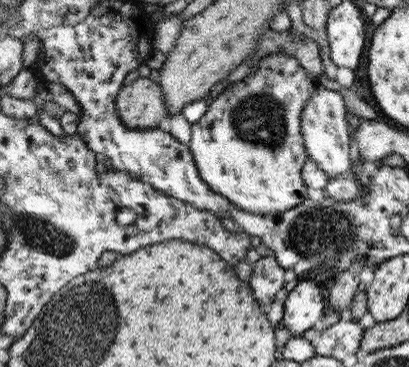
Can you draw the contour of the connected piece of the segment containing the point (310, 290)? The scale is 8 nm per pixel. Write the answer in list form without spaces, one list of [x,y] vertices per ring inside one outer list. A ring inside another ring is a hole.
[[[316,280],[298,281],[295,288],[286,294],[284,298],[283,323],[289,330],[290,337],[302,337],[304,332],[308,332],[310,328],[316,328],[321,325],[318,318],[324,314],[324,300],[322,300],[322,288],[318,286]]]

